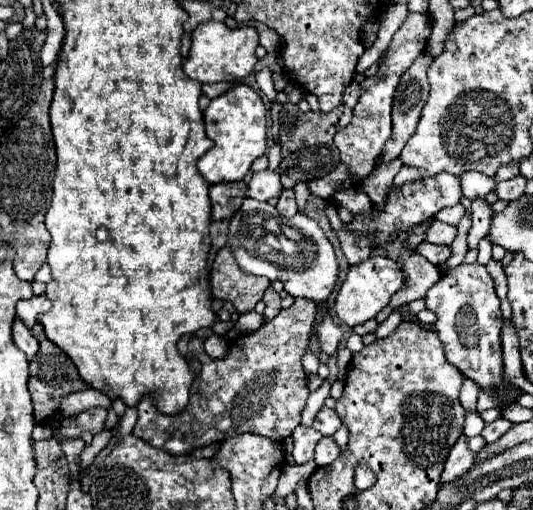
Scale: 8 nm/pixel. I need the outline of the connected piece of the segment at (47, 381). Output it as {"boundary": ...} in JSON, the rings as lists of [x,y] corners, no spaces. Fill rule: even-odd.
{"boundary":[[[36,323],[32,327],[32,333],[36,335],[38,343],[40,343],[40,351],[38,355],[30,361],[30,379],[28,379],[28,389],[32,395],[32,405],[34,405],[34,419],[38,425],[44,425],[48,421],[48,417],[52,417],[58,409],[60,409],[60,401],[74,391],[82,391],[86,389],[86,383],[82,383],[82,379],[78,377],[78,371],[74,367],[74,363],[68,359],[68,355],[58,349],[54,343],[50,343],[44,335],[44,327],[40,323]]]}

